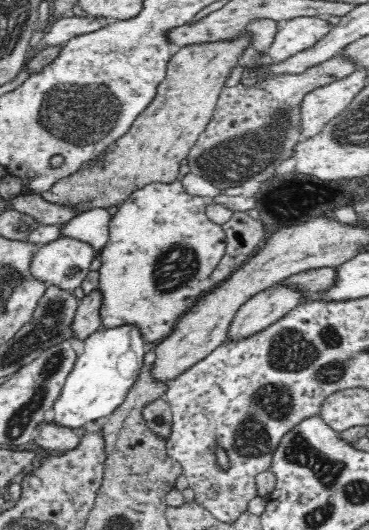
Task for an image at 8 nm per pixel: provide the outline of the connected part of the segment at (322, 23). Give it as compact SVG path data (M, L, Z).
M299 17L286 20L284 27L277 31L274 42L270 44L266 53L273 62L287 61L322 41L324 36L330 33L331 27L326 17Z

